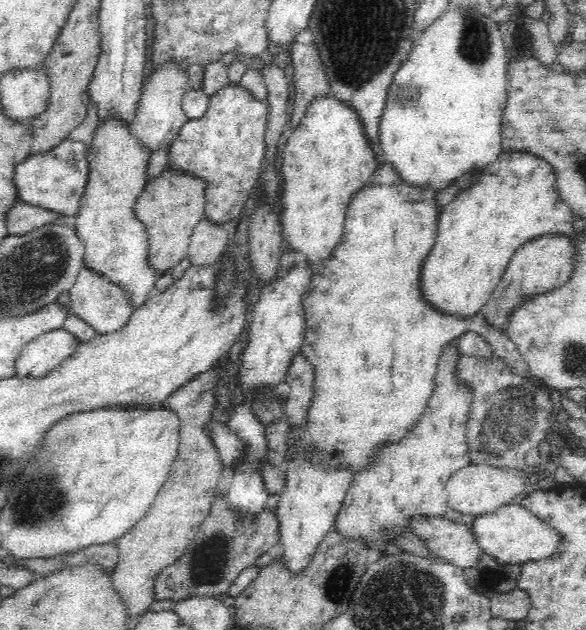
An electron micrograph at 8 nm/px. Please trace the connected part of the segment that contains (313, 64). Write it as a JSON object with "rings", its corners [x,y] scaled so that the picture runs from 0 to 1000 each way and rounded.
{"rings":[[[502,63],[491,71],[486,90],[493,90],[493,97],[500,100],[503,114],[500,116],[503,163],[500,163],[500,179],[493,194],[502,203],[519,189],[526,165],[548,151],[558,151],[565,143],[541,75],[534,68],[517,71]]]}

